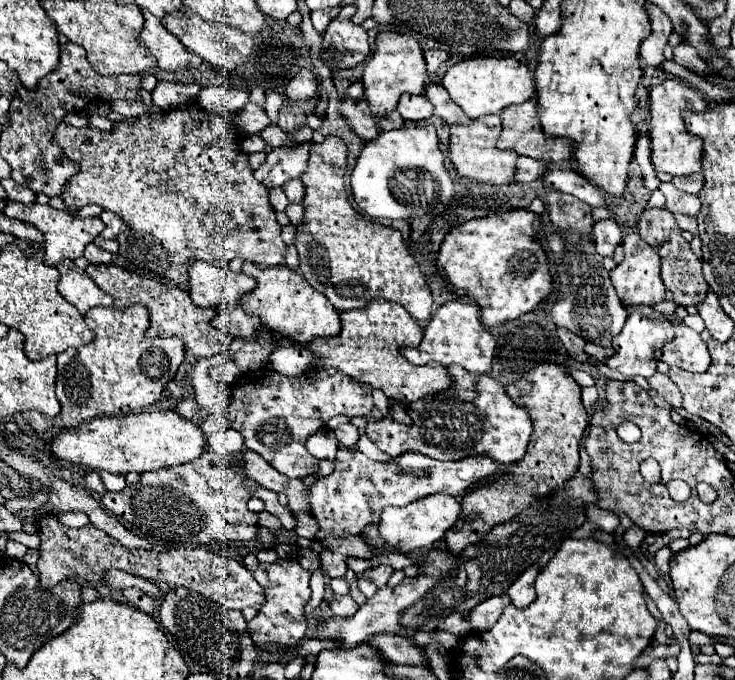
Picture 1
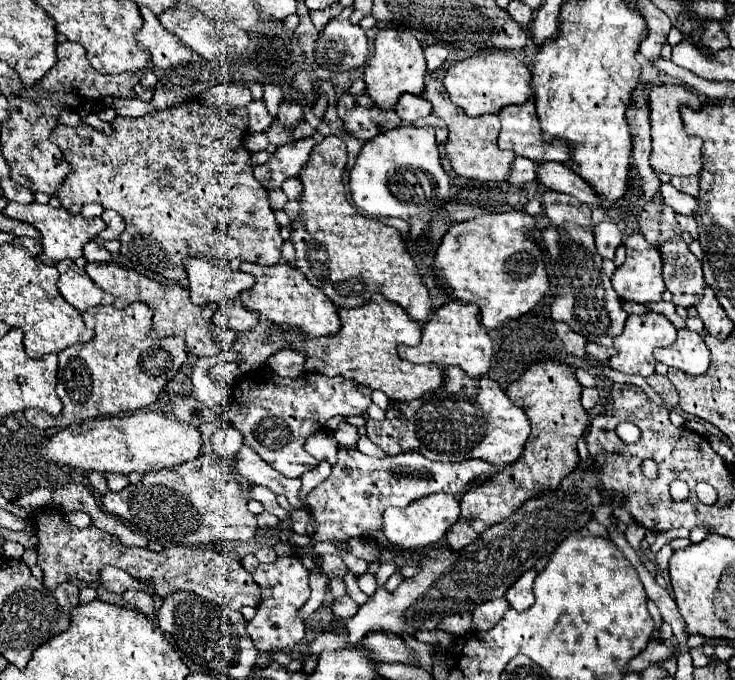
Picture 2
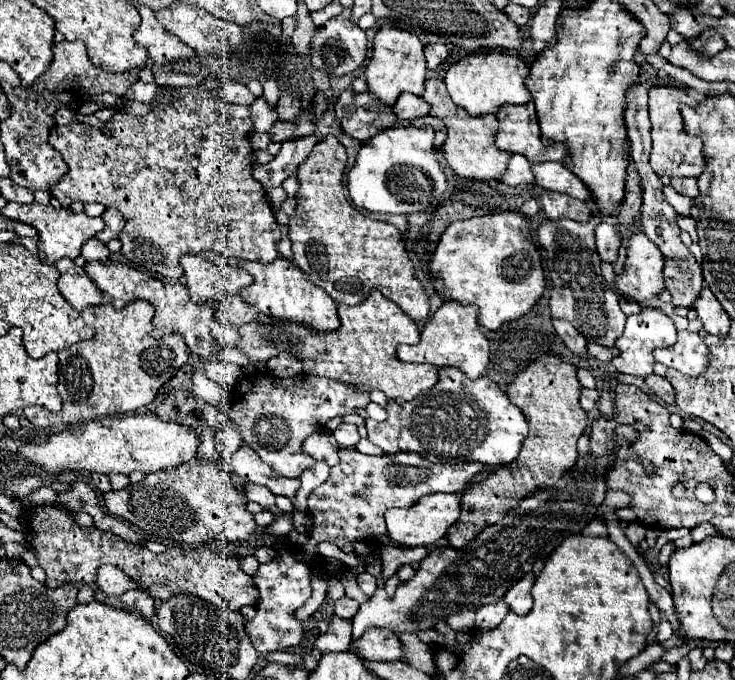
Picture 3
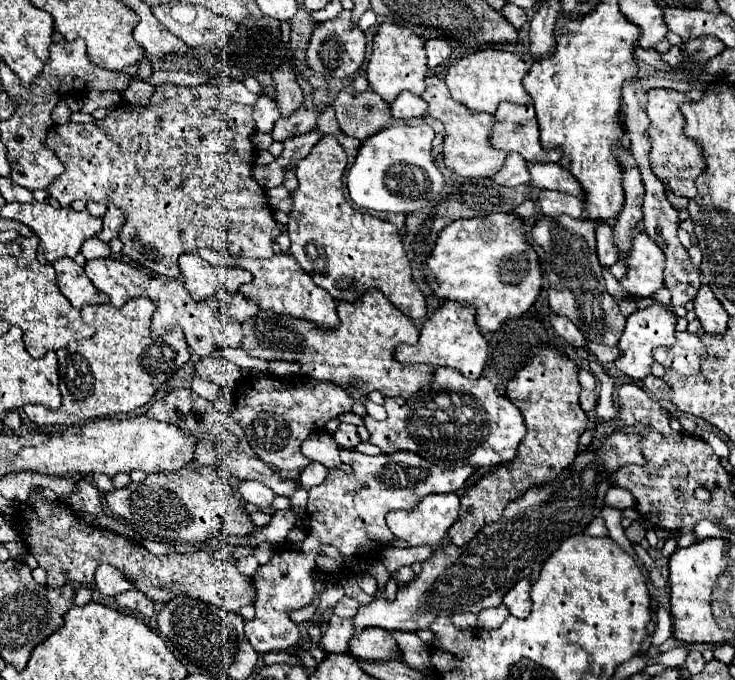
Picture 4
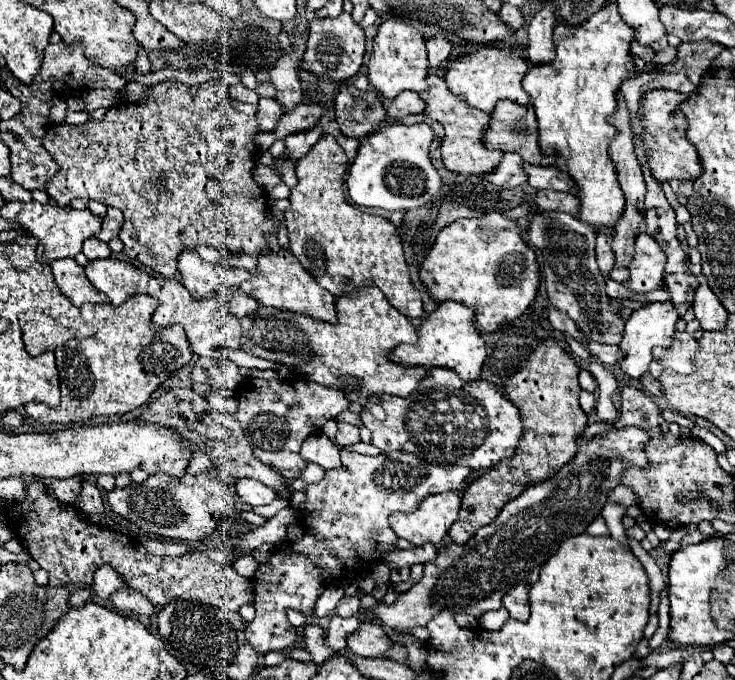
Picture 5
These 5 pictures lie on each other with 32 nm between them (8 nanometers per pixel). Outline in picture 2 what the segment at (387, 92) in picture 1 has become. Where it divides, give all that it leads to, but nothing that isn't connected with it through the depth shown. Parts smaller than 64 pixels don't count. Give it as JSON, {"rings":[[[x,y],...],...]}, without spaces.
{"rings":[[[384,28],[376,34],[374,40],[374,54],[366,64],[364,70],[364,82],[366,82],[366,94],[376,100],[378,108],[392,110],[396,100],[408,92],[420,96],[424,92],[424,80],[426,80],[426,60],[422,46],[418,38],[410,32],[398,32],[394,28]]]}

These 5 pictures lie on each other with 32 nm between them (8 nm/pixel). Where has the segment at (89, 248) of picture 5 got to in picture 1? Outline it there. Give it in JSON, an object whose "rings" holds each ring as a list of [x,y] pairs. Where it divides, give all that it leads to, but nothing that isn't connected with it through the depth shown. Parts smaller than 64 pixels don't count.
{"rings":[[[90,242],[90,244],[86,246],[84,258],[86,258],[88,262],[92,262],[92,264],[110,264],[110,262],[112,262],[112,254],[106,252],[106,250],[102,250],[102,248],[98,248],[94,242]]]}

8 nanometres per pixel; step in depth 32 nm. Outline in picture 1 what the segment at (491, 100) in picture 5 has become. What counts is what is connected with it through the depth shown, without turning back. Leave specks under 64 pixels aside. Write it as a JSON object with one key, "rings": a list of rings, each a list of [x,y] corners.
{"rings":[[[492,52],[488,56],[461,60],[446,72],[442,84],[448,90],[450,98],[470,118],[500,114],[506,106],[522,104],[536,94],[532,72],[526,68],[526,64],[522,64],[514,56],[506,56],[506,52]]]}

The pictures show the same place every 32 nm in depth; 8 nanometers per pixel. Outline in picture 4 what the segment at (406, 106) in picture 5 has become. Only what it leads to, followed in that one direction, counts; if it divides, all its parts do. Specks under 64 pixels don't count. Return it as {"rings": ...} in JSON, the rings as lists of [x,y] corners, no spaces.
{"rings":[[[402,92],[394,102],[388,104],[390,108],[390,114],[398,120],[404,120],[404,118],[410,118],[410,116],[424,116],[426,110],[428,110],[428,104],[412,94],[412,92]]]}

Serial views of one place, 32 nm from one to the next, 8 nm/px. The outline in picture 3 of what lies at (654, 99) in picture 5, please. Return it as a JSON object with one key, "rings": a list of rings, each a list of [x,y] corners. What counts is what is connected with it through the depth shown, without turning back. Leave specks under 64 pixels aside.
{"rings":[[[664,86],[664,88],[652,88],[648,92],[650,102],[648,102],[648,114],[650,114],[650,134],[652,134],[652,152],[650,152],[650,166],[658,176],[678,176],[678,178],[688,178],[694,176],[698,178],[700,172],[704,170],[704,156],[702,156],[702,144],[696,140],[696,136],[688,136],[682,130],[682,114],[680,114],[680,104],[698,104],[692,96],[688,96],[686,90],[674,88],[674,86]]]}

